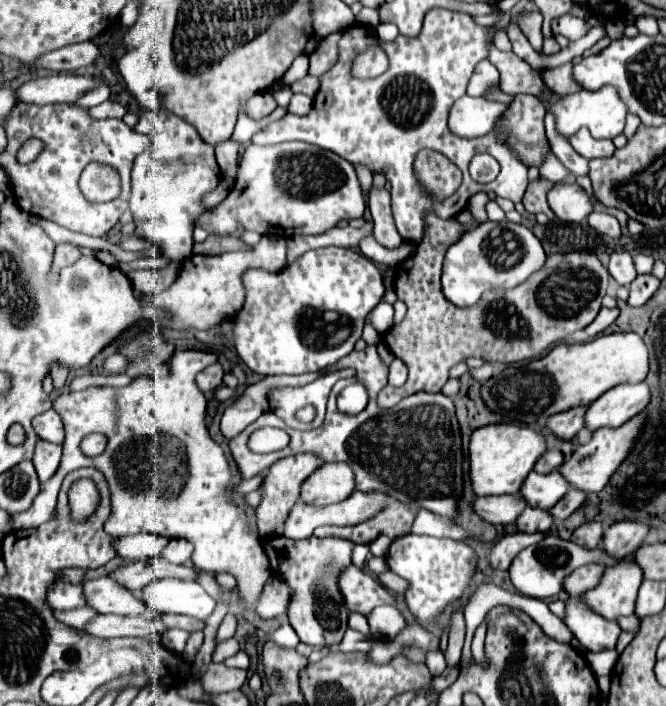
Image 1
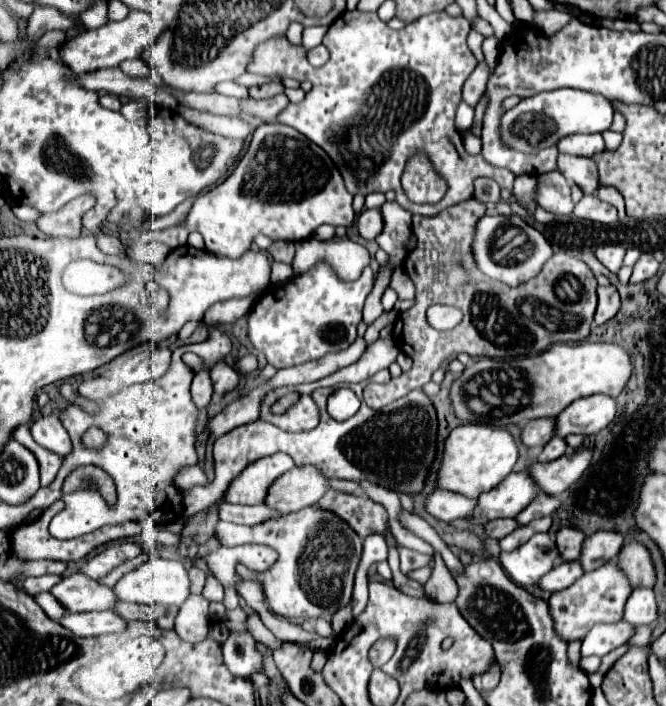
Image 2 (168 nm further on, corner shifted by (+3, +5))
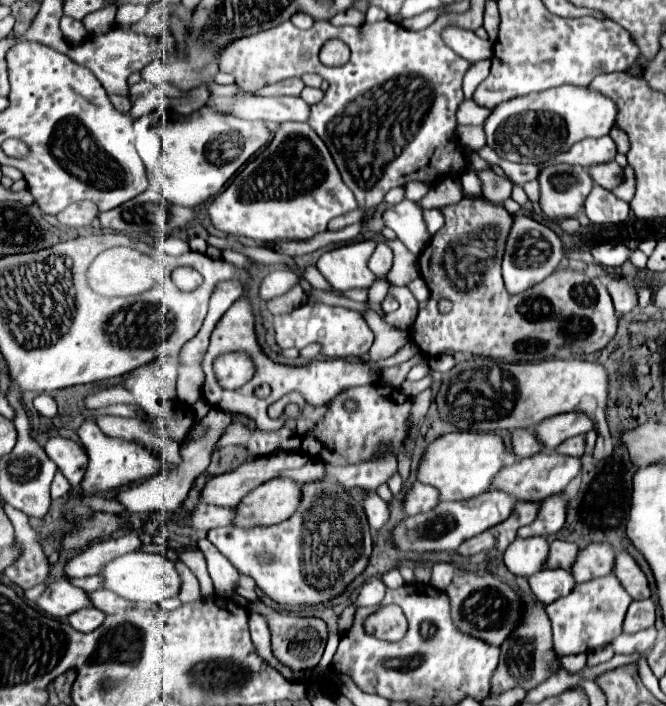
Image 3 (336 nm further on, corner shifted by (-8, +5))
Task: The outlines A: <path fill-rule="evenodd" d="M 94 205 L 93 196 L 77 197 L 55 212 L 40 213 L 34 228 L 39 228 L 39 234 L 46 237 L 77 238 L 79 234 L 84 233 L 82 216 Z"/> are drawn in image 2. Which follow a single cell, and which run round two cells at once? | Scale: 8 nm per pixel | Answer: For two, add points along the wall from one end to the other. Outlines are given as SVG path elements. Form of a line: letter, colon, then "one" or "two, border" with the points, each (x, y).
A: one

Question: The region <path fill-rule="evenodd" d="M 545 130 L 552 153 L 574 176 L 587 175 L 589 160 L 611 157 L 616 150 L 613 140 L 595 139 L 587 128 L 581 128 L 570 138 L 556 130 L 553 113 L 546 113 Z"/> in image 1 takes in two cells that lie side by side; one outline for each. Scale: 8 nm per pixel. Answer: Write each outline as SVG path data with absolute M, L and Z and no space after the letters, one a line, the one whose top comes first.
M546 113L545 128L550 149L552 149L552 153L556 155L563 166L574 176L587 175L589 172L589 160L575 151L570 145L569 137L556 130L556 119L553 113Z
M581 128L569 138L570 145L588 160L611 157L616 150L613 140L595 139L587 128Z

